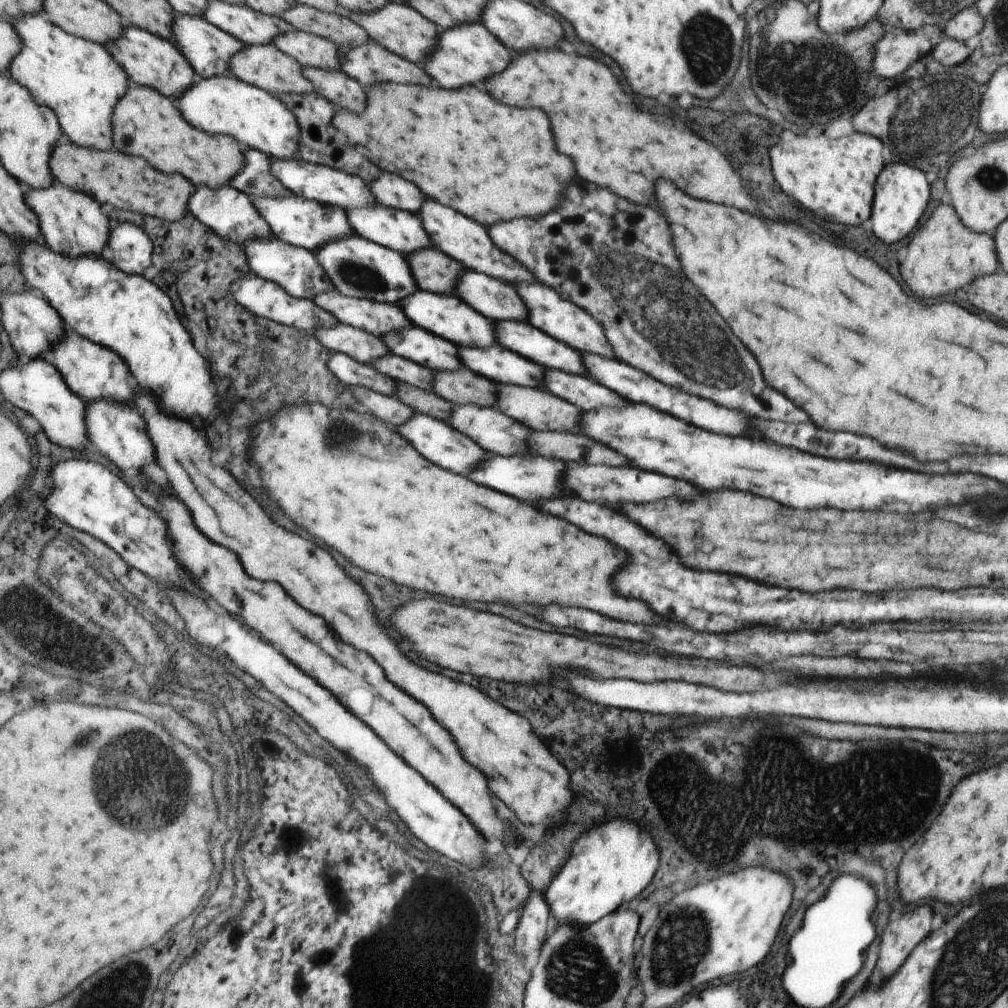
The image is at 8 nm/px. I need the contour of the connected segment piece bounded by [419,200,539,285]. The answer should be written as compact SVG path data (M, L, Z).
M426 200L420 208L419 215L426 231L430 234L432 246L449 255L450 258L457 259L465 269L490 275L492 278L511 285L520 284L520 282L539 282L522 262L512 258L510 254L506 254L493 242L487 228L466 218L464 214L460 214L448 206L442 206L436 200Z

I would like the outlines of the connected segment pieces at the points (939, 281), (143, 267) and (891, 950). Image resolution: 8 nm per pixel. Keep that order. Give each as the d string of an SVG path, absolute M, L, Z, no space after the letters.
M940 204L932 215L922 224L922 230L912 236L908 246L908 256L900 264L904 282L910 286L918 298L934 300L940 294L946 296L958 288L968 286L980 276L994 274L998 270L998 256L992 236L988 233L976 234L968 230L956 216L955 207Z
M130 222L120 223L112 231L110 246L104 250L104 258L118 262L118 266L130 274L144 274L154 264L157 245L152 235L142 226Z
M920 906L912 912L902 914L886 926L878 952L878 972L882 978L890 978L898 972L910 952L932 932L932 910Z

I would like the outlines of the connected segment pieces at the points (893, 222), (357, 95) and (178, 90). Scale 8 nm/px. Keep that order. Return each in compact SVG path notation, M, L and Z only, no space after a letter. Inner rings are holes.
M891 162L890 166L882 168L882 172L876 178L872 218L869 218L869 224L872 220L874 234L886 244L904 240L918 228L928 202L930 202L930 184L926 182L924 172L916 172L914 168L910 168L909 163Z
M305 67L305 74L314 82L318 93L329 98L339 109L358 114L364 110L368 90L346 71L330 72L319 68Z
M126 27L124 36L116 42L107 44L107 48L114 54L114 58L122 63L130 79L134 80L136 84L154 88L154 90L158 90L158 92L162 92L162 94L177 101L198 82L197 70L175 41L166 40L166 38L142 30L142 28Z

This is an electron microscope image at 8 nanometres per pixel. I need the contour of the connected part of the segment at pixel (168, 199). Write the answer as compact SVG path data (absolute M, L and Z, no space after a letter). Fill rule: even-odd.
M66 139L56 147L51 167L55 178L64 186L93 195L102 204L132 210L148 217L164 218L170 222L184 221L190 212L190 200L198 186L183 174L164 174L156 170L146 158L114 150L84 148Z

